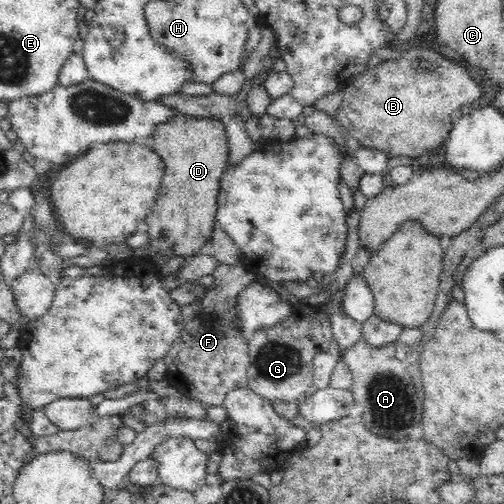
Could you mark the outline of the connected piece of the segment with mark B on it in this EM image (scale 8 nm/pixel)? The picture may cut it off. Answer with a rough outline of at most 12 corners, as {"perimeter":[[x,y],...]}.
{"perimeter":[[432,48],[354,76],[334,118],[418,159],[485,92]]}

